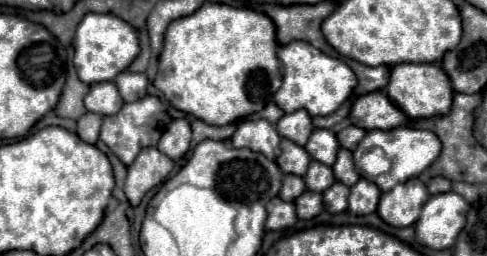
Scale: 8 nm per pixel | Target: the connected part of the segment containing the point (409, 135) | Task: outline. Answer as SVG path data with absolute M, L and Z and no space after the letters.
M396 127L396 131L368 131L366 137L360 141L360 145L354 151L354 161L360 159L362 151L372 149L372 147L380 147L384 151L384 155L392 161L392 169L384 175L372 177L372 181L382 189L382 191L390 191L392 187L406 183L412 177L418 177L428 165L432 165L436 161L436 157L440 155L442 143L436 137L436 133L426 131L426 129L412 129L412 127Z

